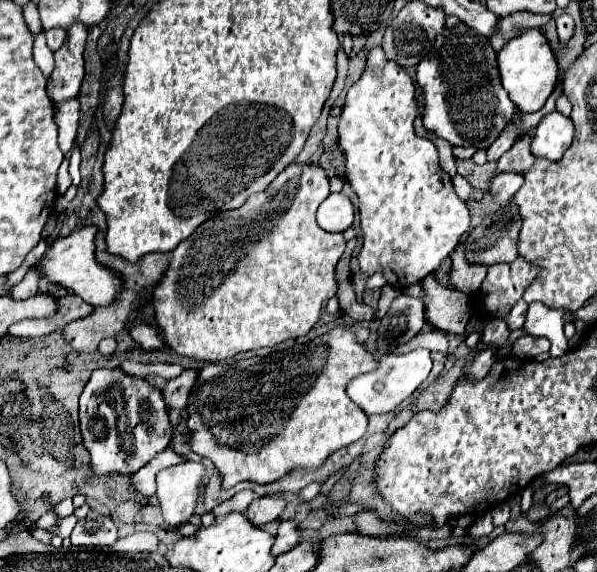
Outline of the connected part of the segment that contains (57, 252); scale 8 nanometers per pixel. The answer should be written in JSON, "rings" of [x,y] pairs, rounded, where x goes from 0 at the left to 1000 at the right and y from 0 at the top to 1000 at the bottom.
{"rings":[[[136,395],[122,409],[116,409],[109,416],[95,416],[82,430],[75,448],[59,462],[59,469],[85,497],[119,507],[122,514],[136,517],[152,535],[183,535],[203,507],[203,486],[196,486],[193,476],[186,476],[183,469],[173,469],[159,455],[159,427],[156,427],[159,409],[162,409],[159,395]]]}

